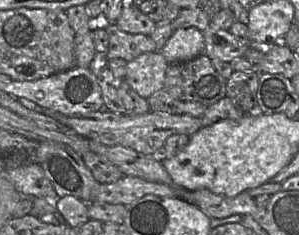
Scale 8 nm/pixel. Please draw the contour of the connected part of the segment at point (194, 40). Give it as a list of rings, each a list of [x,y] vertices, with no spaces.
[[[195,27],[177,29],[163,47],[161,53],[169,64],[186,62],[204,54],[203,32]]]

